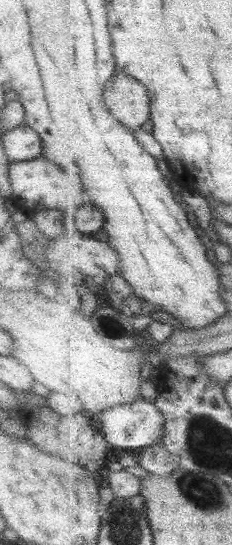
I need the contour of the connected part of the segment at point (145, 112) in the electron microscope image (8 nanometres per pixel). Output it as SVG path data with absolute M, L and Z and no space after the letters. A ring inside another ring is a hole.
M118 71L107 83L104 99L121 124L133 130L150 126L151 97L148 88L134 76Z

